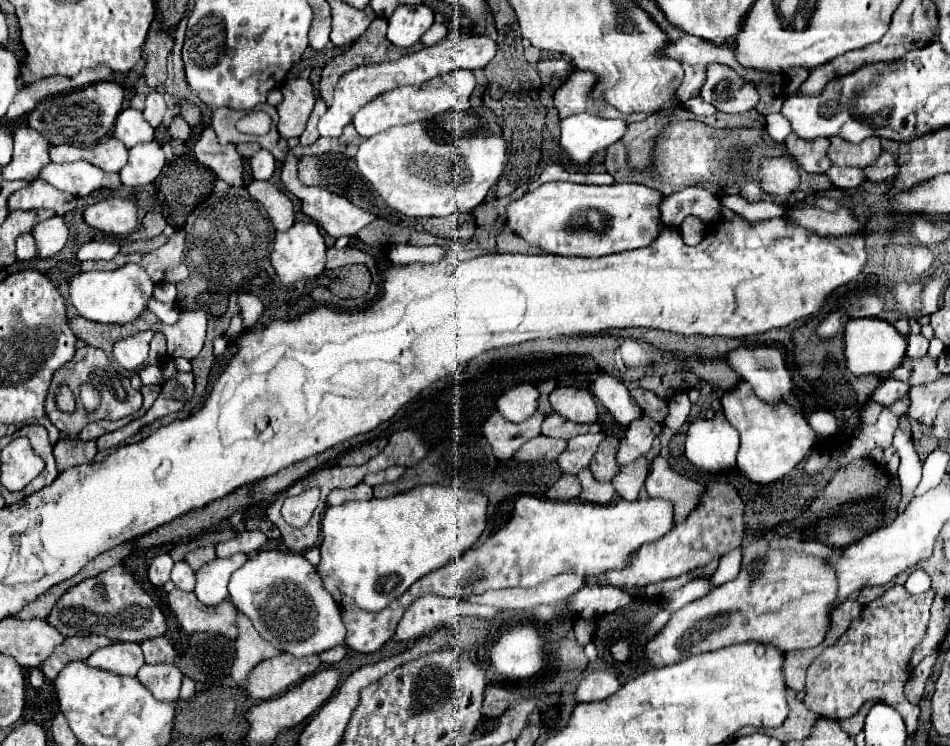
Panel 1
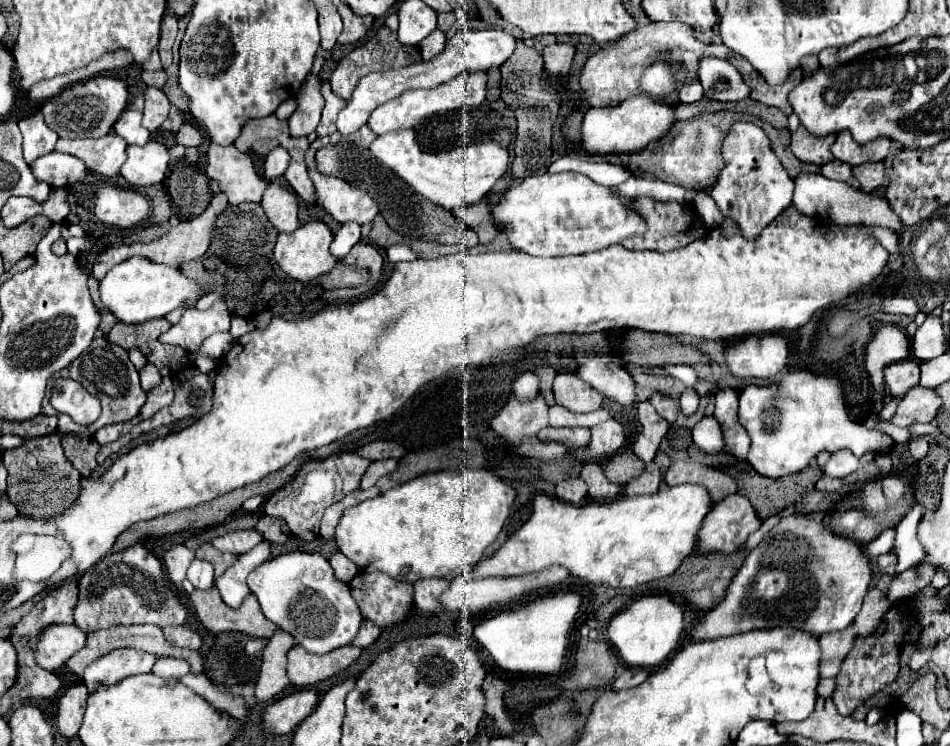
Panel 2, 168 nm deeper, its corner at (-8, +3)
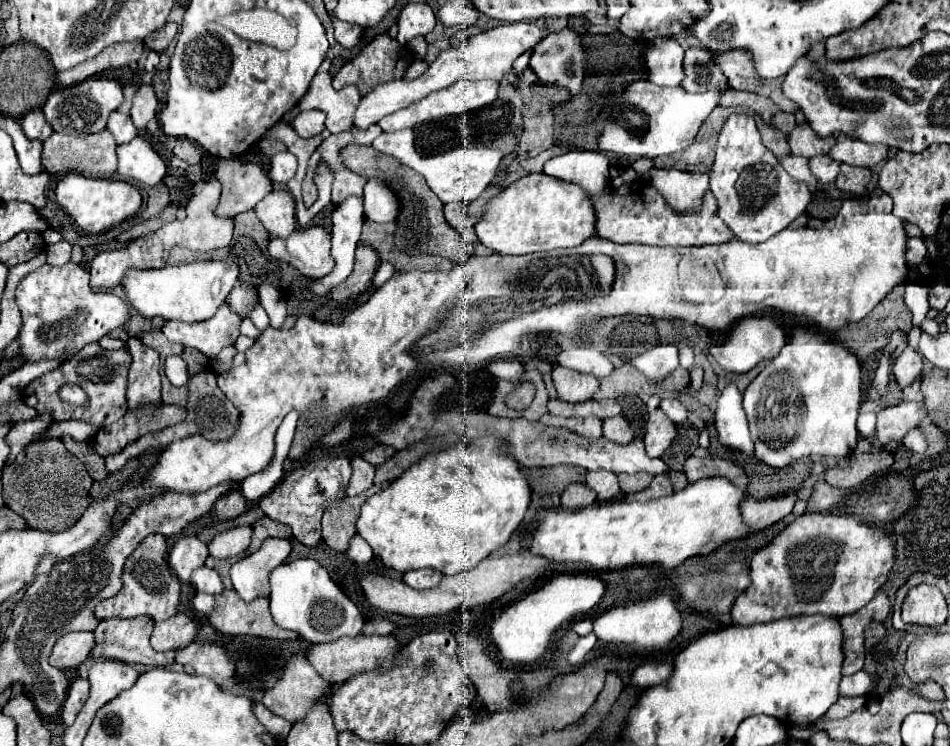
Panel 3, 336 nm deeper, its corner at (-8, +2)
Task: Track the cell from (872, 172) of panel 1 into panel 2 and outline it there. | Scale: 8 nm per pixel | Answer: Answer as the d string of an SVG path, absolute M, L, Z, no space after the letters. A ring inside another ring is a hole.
M869 162L853 168L853 174L859 180L859 186L863 192L873 192L875 188L879 188L885 180L885 172L887 168L883 162Z

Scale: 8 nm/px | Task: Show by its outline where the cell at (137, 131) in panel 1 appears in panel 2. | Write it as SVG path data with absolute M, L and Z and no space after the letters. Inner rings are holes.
M125 110L121 118L115 122L115 132L127 142L127 144L147 144L151 140L151 132L141 124L141 112L137 110Z

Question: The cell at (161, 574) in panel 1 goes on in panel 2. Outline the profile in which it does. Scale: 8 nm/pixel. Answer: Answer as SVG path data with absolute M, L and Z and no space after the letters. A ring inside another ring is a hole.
M173 546L165 556L165 572L169 576L171 582L179 584L185 580L185 572L189 568L189 564L195 560L193 556L193 550L185 548L185 546Z

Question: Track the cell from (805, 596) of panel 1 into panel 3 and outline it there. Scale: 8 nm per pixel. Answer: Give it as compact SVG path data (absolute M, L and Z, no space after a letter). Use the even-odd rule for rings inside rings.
M805 513L797 517L783 533L779 533L765 549L757 551L751 559L751 585L737 597L733 605L735 625L769 623L793 615L835 615L843 617L867 605L875 591L887 581L895 563L895 543L891 535L877 527L859 521L855 515L829 515Z

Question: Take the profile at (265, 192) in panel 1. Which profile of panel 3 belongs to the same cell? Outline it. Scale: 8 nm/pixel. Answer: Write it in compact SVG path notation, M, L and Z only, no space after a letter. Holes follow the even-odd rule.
M271 191L255 205L255 213L271 237L289 237L297 229L295 201L289 191Z

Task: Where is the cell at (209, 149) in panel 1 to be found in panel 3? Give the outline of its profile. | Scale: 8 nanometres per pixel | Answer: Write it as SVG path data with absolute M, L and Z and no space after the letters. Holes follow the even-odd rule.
M219 159L215 177L223 185L217 217L237 217L253 209L271 189L271 179L255 163L241 163L239 159Z

